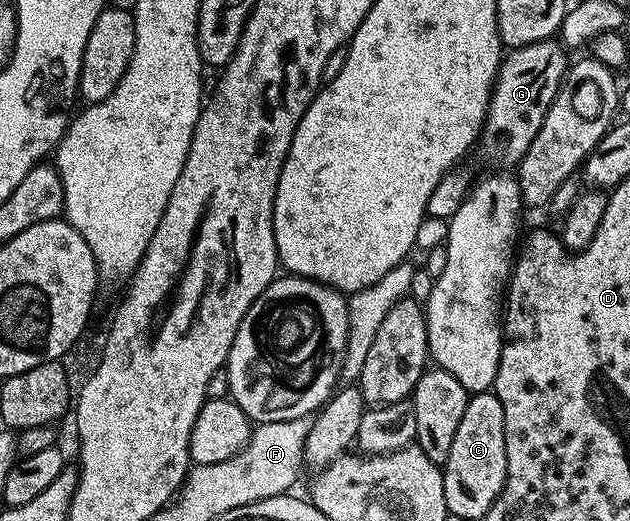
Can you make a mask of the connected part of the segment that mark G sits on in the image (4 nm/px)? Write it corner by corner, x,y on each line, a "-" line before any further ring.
555,40
516,46
504,57
503,63
499,66
499,75
495,77
495,87
491,90
491,103
487,106
487,119
483,122
481,135
483,154
489,161
514,167
522,160
558,94
559,86
569,67
567,57
569,57
568,51

